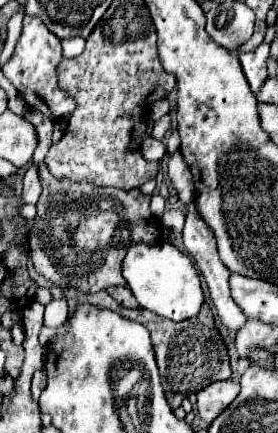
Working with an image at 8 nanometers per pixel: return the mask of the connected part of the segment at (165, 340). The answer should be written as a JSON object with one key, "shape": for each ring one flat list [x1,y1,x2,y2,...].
{"shape":[[64,288,63,292,68,303,69,314,75,312,75,304,95,304,97,308,107,308,107,310,115,310,127,318,139,320,153,338,153,348,155,348,155,356,157,356,157,366,159,366,159,376,161,376,161,384,165,390,165,396,169,400,169,406,175,410,181,406,183,398,187,398,191,392,199,392,201,388,217,382,217,380,227,380,231,376,231,368,229,368,229,356,225,350,225,344,215,328,213,322,213,314,211,308,205,304,201,314,191,318,191,320,183,320,183,322,173,322,167,320,163,316,157,316,149,310,127,310,123,306,119,306,107,292,97,292,97,294,83,294,76,288]]}

